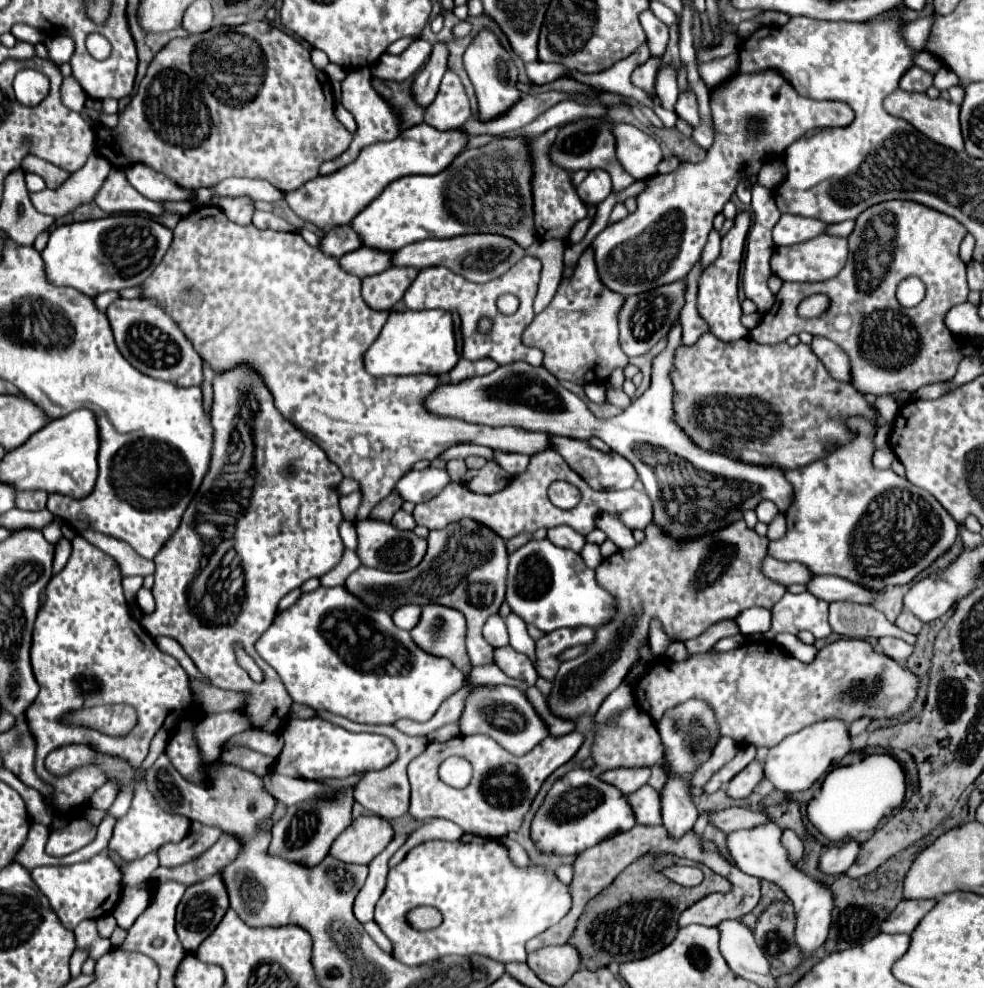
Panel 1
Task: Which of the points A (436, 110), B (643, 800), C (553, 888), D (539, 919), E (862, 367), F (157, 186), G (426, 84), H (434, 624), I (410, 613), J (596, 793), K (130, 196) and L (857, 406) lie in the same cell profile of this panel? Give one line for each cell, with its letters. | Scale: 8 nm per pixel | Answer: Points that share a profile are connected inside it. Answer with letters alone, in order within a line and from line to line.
A
B
C D
E
F
G
H
I
J
K
L

